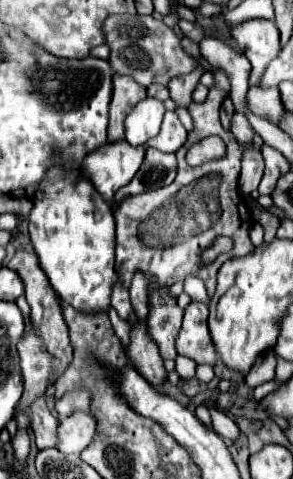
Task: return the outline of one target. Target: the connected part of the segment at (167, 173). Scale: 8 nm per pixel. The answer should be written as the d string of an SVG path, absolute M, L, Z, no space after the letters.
M147 148L145 162L141 164L135 178L123 190L116 192L113 209L116 209L121 200L127 196L135 196L135 194L157 190L161 186L171 184L175 180L175 174L177 174L175 154L167 154L167 152L161 152L155 148Z

